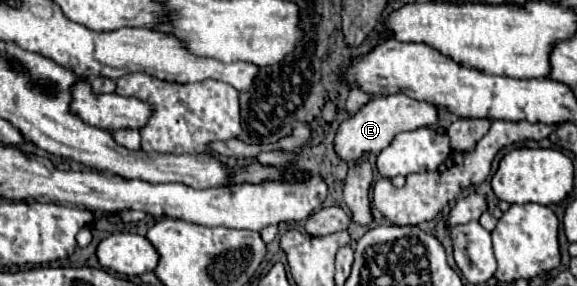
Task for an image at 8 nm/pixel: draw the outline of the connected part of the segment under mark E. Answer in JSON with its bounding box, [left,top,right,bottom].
[333,94,437,162]

